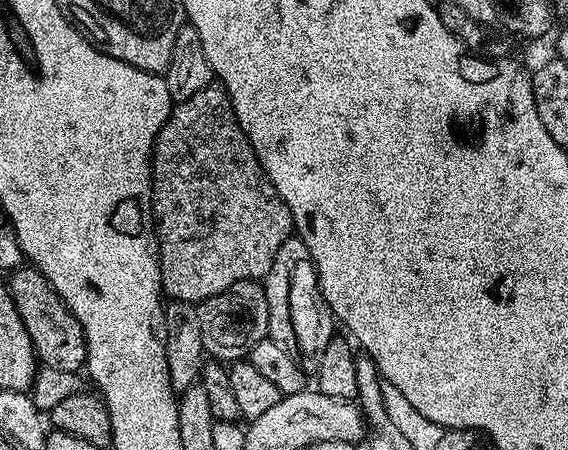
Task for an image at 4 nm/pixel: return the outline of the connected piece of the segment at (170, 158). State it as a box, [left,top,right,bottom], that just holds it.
[151,86,295,305]

